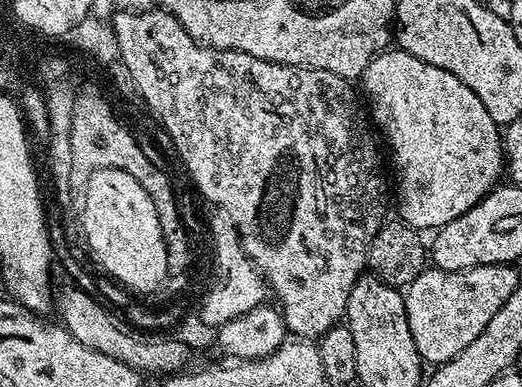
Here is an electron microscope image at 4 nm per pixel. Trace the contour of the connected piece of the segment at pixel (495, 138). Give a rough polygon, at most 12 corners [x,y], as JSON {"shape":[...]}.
{"shape":[[403,50],[363,76],[422,233],[498,186],[503,135],[454,75]]}

